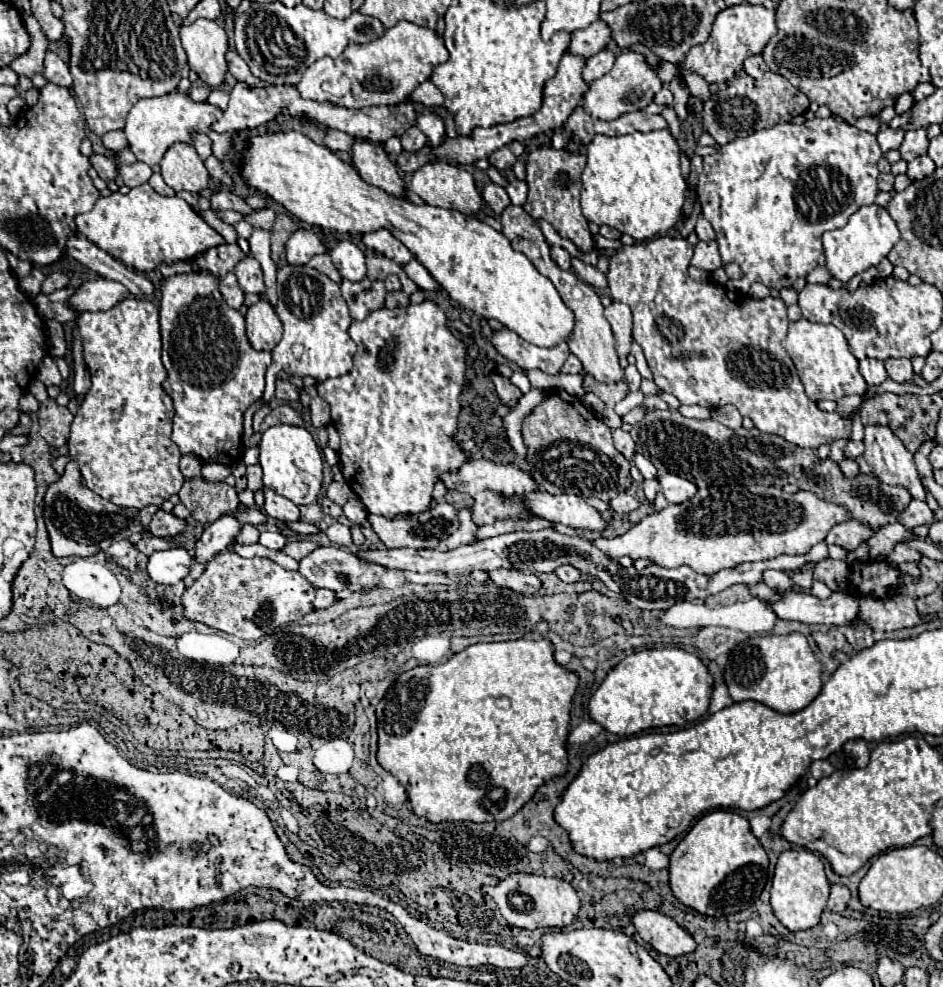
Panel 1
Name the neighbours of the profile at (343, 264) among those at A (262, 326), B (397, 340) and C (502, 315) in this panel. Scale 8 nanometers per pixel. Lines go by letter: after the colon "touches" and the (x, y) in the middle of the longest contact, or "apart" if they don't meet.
A: apart
B: apart
C: touches (347, 236)

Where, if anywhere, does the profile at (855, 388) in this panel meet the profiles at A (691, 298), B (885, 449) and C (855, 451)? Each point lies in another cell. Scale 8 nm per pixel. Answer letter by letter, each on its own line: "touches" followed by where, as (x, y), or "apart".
A: touches (794, 366)
B: apart
C: apart

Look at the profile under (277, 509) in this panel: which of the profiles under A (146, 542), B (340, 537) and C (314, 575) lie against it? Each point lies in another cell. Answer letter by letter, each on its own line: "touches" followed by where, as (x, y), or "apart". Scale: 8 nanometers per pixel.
A: apart
B: apart
C: apart

